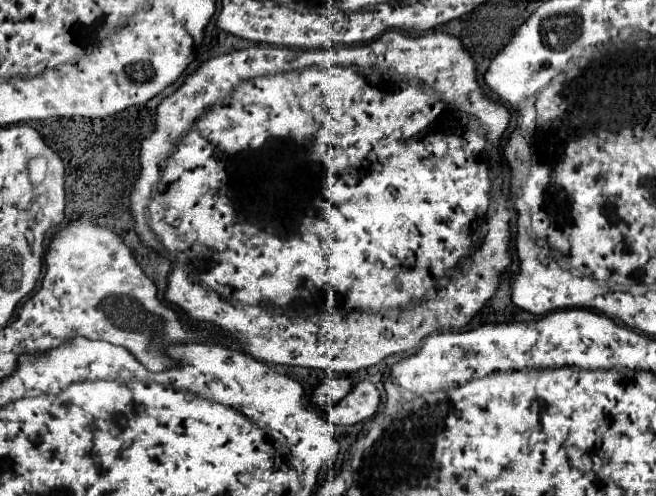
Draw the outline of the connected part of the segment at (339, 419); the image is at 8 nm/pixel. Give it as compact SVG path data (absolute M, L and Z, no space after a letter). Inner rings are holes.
M359 381L353 385L353 393L343 397L337 405L327 409L327 419L333 425L355 425L371 419L379 407L379 391L371 381Z

